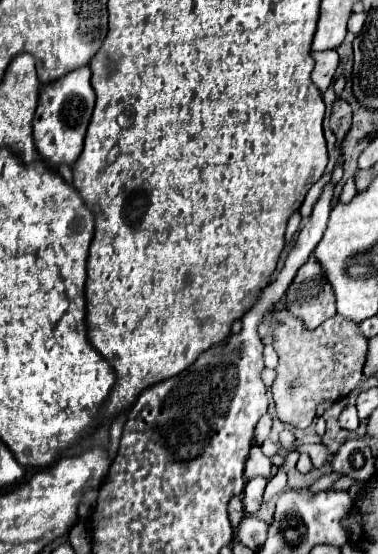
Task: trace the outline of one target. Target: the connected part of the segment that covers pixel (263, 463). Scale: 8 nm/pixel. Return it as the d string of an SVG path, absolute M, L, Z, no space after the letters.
M253 445L251 453L249 453L249 461L245 463L245 477L269 477L271 475L271 461L267 455L263 455L259 445Z

